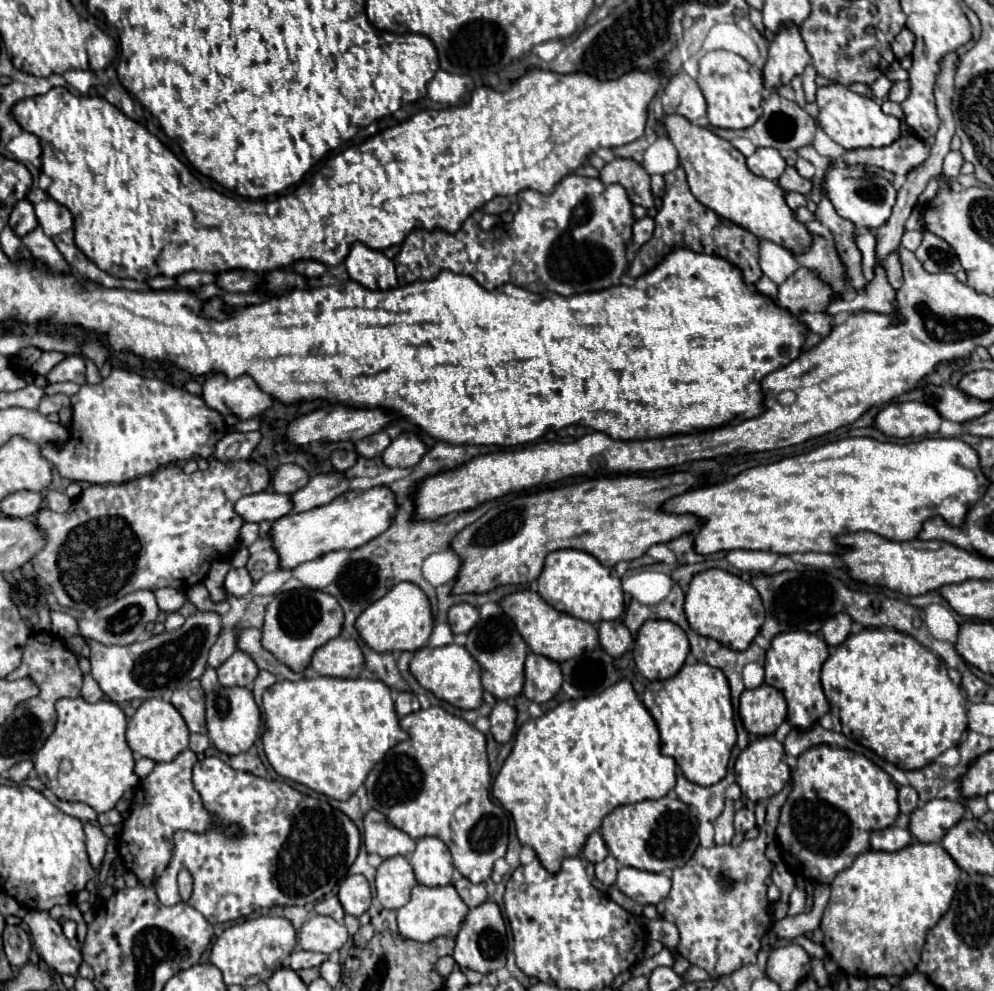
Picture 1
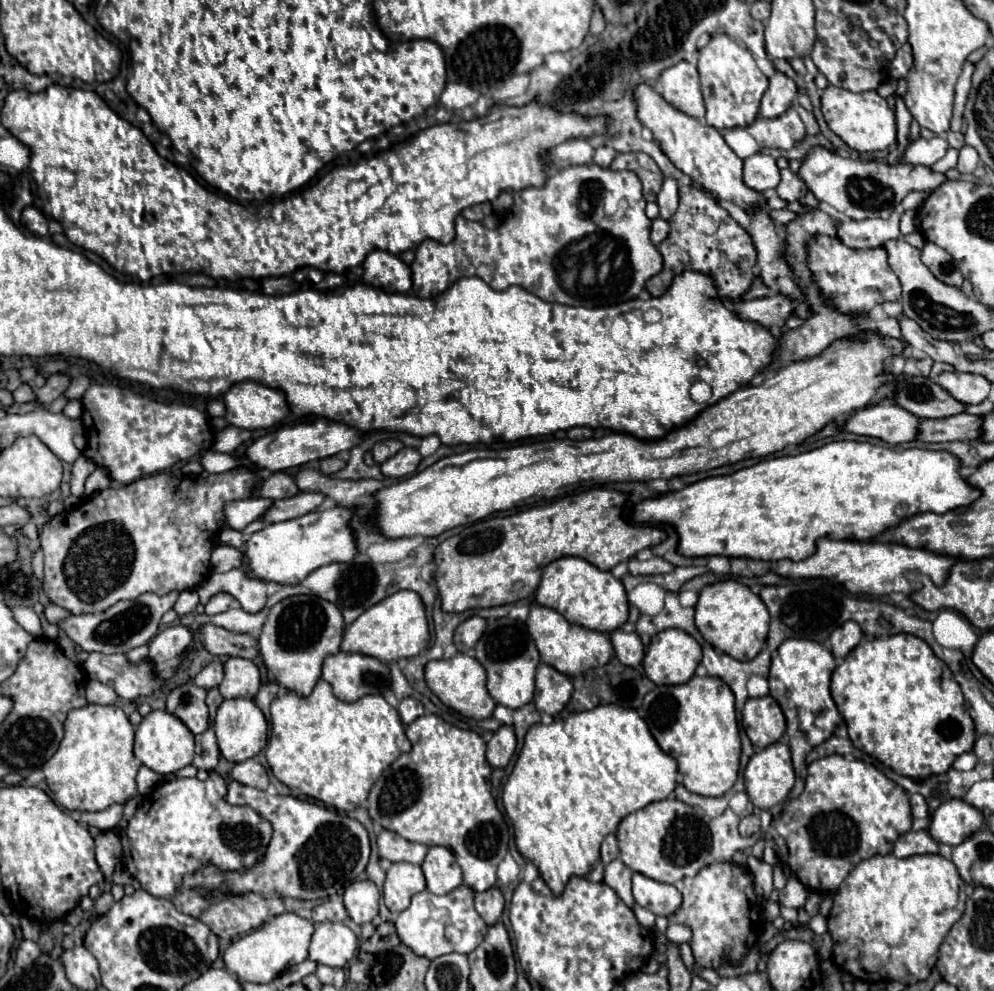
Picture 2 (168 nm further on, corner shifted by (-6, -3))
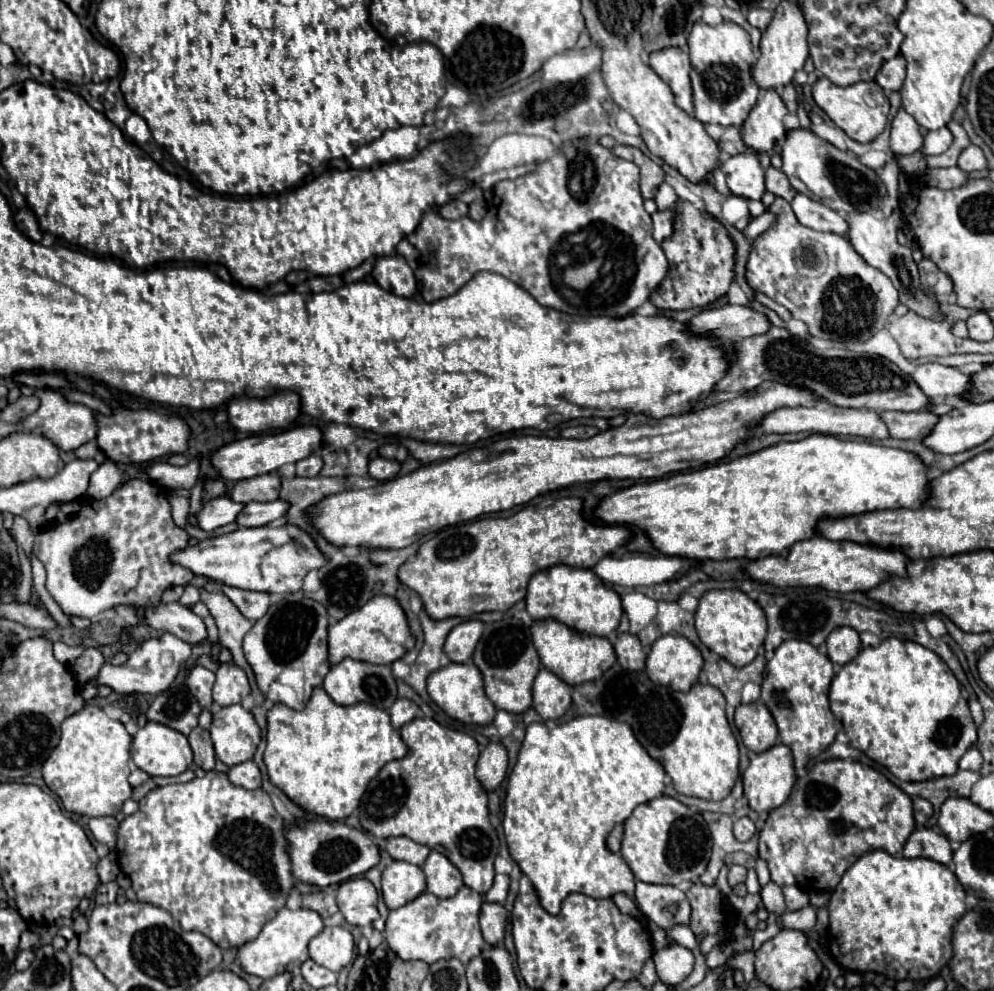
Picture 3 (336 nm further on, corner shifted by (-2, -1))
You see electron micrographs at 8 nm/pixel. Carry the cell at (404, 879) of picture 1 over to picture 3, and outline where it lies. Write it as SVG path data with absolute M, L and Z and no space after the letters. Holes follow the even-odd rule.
M391 862L383 870L381 892L387 908L401 908L403 904L425 892L425 874L415 864Z

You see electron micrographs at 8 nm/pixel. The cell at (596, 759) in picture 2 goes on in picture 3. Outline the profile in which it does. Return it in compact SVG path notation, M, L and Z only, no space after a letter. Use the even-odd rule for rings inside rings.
M577 716L555 728L547 728L545 722L527 726L517 764L507 780L503 830L511 858L533 882L541 906L549 914L557 914L561 900L571 892L589 894L593 898L611 898L617 892L625 892L633 898L635 876L621 856L607 850L605 838L615 824L631 816L635 806L661 796L665 788L663 780L665 770L661 762L647 754L625 722L607 716Z

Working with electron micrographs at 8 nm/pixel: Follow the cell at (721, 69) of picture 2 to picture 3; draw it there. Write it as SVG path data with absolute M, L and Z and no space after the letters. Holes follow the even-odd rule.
M697 22L691 28L687 44L693 66L691 82L693 82L695 118L703 124L741 126L759 96L759 86L757 82L753 82L751 76L755 56L751 50L749 34L733 22L723 22L719 26L707 26L705 22ZM721 88L723 88L723 102L721 102Z

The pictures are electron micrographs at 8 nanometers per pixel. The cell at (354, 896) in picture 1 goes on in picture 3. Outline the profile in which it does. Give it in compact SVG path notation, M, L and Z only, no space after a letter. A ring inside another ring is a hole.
M349 878L337 890L337 906L353 926L371 926L377 918L377 890L367 878Z

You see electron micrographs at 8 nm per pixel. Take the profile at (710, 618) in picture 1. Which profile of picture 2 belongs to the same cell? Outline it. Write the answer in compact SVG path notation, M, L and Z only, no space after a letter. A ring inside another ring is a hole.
M725 580L705 586L699 592L699 602L695 606L695 624L703 634L703 638L713 648L719 648L721 652L733 656L735 660L749 662L761 652L767 640L769 612L763 600L757 594L753 594L745 584L739 584L735 580Z

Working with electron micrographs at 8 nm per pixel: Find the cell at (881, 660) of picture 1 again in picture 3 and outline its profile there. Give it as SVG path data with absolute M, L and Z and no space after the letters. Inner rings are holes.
M887 638L879 646L863 646L859 654L841 666L829 690L829 700L841 716L849 744L883 764L895 778L921 782L957 772L957 762L977 740L967 700L961 696L953 672L929 648L901 638Z

